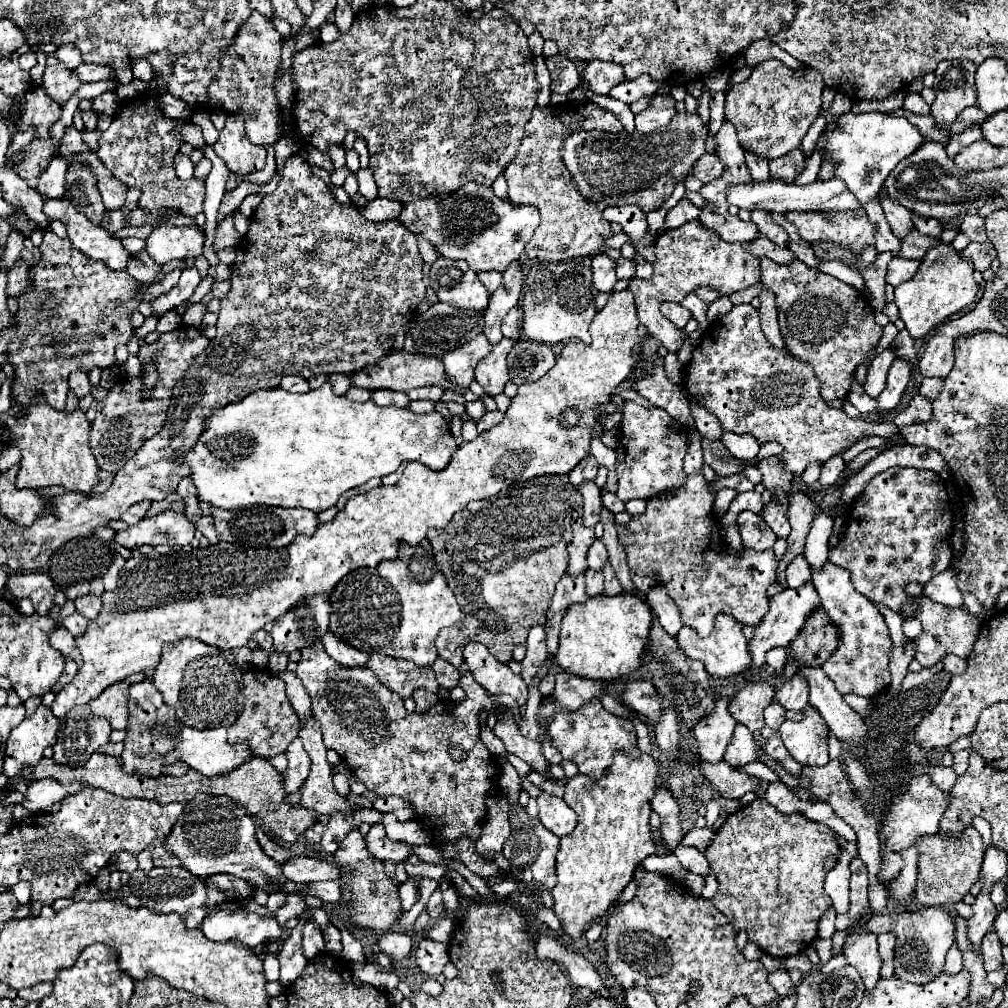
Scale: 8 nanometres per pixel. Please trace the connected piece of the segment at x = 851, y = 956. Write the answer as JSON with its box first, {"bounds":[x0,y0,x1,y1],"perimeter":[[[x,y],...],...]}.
{"bounds":[843,919,881,991],"perimeter":[[[859,919],[855,923],[855,929],[851,933],[851,937],[847,937],[847,945],[843,949],[843,955],[847,957],[849,965],[853,965],[865,987],[871,991],[875,989],[877,981],[879,981],[879,969],[881,969],[881,957],[877,953],[877,935],[869,935],[859,931],[859,927],[865,923],[867,919]]]}

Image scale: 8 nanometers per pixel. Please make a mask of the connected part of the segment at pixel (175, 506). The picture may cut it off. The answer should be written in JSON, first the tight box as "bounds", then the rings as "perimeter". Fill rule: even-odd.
{"bounds":[143,493,183,519],"perimeter":[[[171,493],[171,495],[167,495],[167,499],[163,499],[163,501],[159,501],[159,503],[153,501],[143,519],[151,519],[153,515],[157,515],[157,513],[161,513],[161,511],[167,511],[167,509],[173,509],[173,511],[183,513],[183,499],[181,499],[177,493]]]}

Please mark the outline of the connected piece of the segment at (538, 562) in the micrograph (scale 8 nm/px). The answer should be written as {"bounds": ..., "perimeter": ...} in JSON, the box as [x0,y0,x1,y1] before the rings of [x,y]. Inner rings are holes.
{"bounds":[429,475,581,667],"perimeter":[[[545,475],[501,489],[495,497],[473,501],[467,505],[467,509],[459,511],[445,529],[429,533],[431,543],[439,543],[435,551],[437,567],[445,575],[461,611],[465,613],[461,623],[443,629],[437,635],[437,651],[441,659],[461,667],[463,645],[479,641],[497,661],[511,661],[513,649],[525,643],[529,629],[545,623],[545,613],[551,605],[555,585],[565,575],[567,567],[571,515],[581,503],[581,493],[569,483],[567,475]]]}

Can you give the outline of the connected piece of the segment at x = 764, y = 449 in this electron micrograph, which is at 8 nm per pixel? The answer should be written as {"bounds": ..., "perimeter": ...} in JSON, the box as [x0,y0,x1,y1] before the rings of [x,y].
{"bounds":[747,441,783,463],"perimeter":[[[769,441],[769,445],[761,445],[761,451],[759,451],[759,455],[753,459],[753,461],[747,461],[747,463],[757,463],[759,459],[763,459],[763,457],[771,457],[771,455],[779,455],[779,453],[783,453],[783,447],[781,445],[775,445],[775,441]]]}

